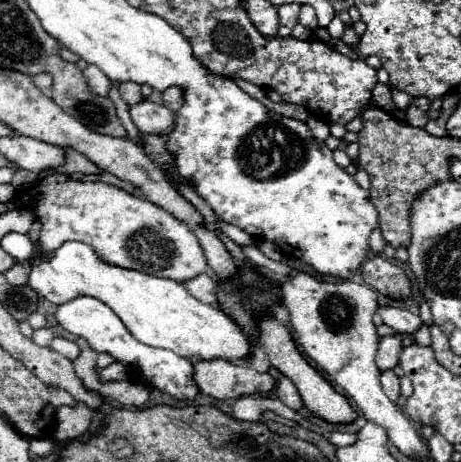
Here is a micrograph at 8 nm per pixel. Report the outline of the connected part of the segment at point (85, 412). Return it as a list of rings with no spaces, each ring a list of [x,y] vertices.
[[[78,403],[74,407],[61,406],[56,409],[56,425],[54,425],[54,437],[58,441],[66,439],[76,439],[84,435],[90,427],[92,421],[92,411]]]

